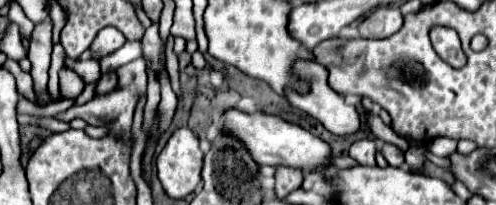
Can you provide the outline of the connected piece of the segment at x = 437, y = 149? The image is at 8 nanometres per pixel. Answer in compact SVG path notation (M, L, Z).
M436 138L436 140L432 140L432 144L428 144L428 150L436 156L446 158L446 156L452 156L456 152L456 146L458 146L458 142L454 142L450 138Z

